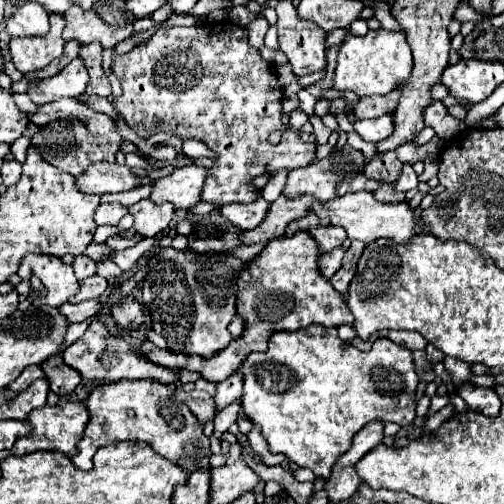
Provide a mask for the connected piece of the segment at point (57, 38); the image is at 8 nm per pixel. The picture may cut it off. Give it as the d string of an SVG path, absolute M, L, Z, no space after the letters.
M53 13L49 17L51 29L43 37L13 37L9 41L9 51L15 67L21 73L33 73L47 67L53 59L59 59L63 55L65 41L61 37L61 31L65 27L63 15Z

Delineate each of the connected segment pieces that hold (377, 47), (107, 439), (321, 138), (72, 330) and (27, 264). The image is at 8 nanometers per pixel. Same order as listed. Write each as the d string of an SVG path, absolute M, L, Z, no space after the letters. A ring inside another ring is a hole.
M385 29L369 31L365 37L347 33L341 43L339 55L337 55L333 89L353 91L359 97L387 95L399 83L403 83L411 77L411 67L413 67L413 59L411 59L411 51L409 51L409 45L407 45L403 33L385 31Z
M135 379L135 381L113 381L95 387L85 397L85 407L89 411L89 423L83 431L81 441L77 443L77 455L73 455L73 463L81 469L93 467L93 455L99 447L117 443L117 441L145 441L159 455L171 459L181 465L185 471L195 471L199 467L209 467L209 439L199 427L197 419L191 415L189 407L175 399L175 389L163 385L159 381Z
M316 115L310 116L309 121L313 126L313 133L315 135L316 144L326 144L328 142L329 136L331 135L331 130L328 129L323 124L321 118Z
M95 315L95 317L91 317L91 319L87 319L87 321L83 321L83 323L73 323L73 325L69 325L69 331L67 331L67 337L65 337L65 343L63 347L59 350L58 354L62 354L63 351L67 348L67 345L71 345L75 339L79 339L85 331L87 331L87 327L89 327L89 323L91 321L95 321L95 319L99 319L99 315Z
M25 255L21 261L21 267L17 275L21 279L29 279L29 275L37 275L43 285L47 287L47 297L43 299L43 305L53 305L59 307L63 305L69 297L79 293L79 283L75 279L73 267L63 263L55 255Z

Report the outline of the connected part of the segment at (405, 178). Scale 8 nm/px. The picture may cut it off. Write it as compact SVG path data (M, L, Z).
M405 163L401 177L395 181L395 189L399 189L399 191L409 191L409 189L415 189L417 183L419 183L419 179L417 179L417 173L413 171L413 165Z

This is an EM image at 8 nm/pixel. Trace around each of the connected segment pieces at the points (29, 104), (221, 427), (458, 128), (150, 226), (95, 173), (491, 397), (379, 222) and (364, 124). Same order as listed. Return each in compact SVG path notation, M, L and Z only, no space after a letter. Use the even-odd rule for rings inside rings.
M13 93L13 99L15 99L15 105L23 111L23 113L31 113L31 109L37 109L37 105L29 99L29 95L19 95L19 93Z
M233 403L233 405L229 405L229 409L219 411L219 413L215 415L215 437L217 437L219 441L221 441L223 433L227 433L229 427L233 425L233 421L237 419L239 409L241 409L241 405L239 405L239 403Z
M433 101L427 109L425 109L425 125L433 127L437 137L443 141L453 139L455 135L461 135L461 131L467 129L467 125L459 119L455 119L447 107L443 105L443 101Z
M141 199L135 205L129 207L129 213L135 217L135 231L143 237L155 237L157 233L163 233L173 219L173 207L171 203L155 205L151 199Z
M95 163L85 175L77 177L77 187L83 193L121 193L139 187L139 175L135 175L127 165L119 163Z
M463 383L457 389L457 395L467 403L471 411L483 413L487 417L495 417L501 409L501 401L493 389L487 387L477 387L473 383Z
M369 191L359 193L347 193L343 197L335 197L333 201L327 201L325 205L317 205L315 213L319 217L329 217L331 225L339 225L347 231L349 239L359 239L363 243L371 243L379 237L391 237L395 243L409 243L413 237L417 237L415 227L423 223L423 209L411 207L407 201L403 203L381 203L375 199Z
M393 113L391 115L381 115L379 119L367 119L367 121L355 121L355 131L371 143L379 143L387 139L393 131Z

